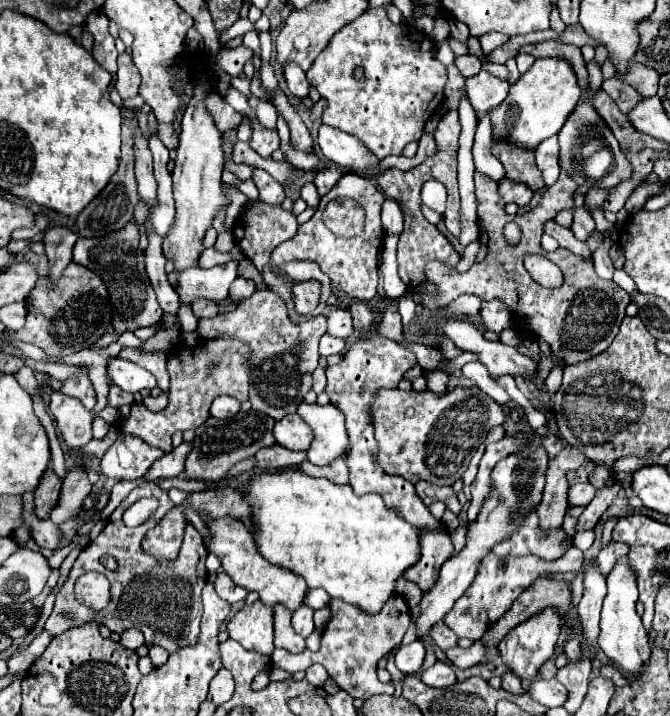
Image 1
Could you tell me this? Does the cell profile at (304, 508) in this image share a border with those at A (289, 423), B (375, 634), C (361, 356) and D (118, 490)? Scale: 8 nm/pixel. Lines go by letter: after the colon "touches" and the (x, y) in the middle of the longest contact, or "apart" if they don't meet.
A: apart
B: touches (361, 607)
C: touches (385, 504)
D: apart

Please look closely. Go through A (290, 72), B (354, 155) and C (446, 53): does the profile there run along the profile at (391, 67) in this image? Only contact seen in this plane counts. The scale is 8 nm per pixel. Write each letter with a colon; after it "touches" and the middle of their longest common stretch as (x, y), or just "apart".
A: touches (307, 78)
B: touches (353, 136)
C: touches (438, 58)

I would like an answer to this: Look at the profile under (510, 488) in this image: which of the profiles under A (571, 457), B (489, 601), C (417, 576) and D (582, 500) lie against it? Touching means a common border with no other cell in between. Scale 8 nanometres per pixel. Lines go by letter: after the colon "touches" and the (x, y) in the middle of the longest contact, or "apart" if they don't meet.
A: touches (544, 486)
B: touches (468, 586)
C: touches (439, 571)
D: apart

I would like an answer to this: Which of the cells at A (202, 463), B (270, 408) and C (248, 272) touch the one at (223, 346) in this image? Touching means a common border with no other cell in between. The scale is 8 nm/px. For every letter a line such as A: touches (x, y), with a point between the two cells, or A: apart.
A: touches (203, 423)
B: touches (246, 355)
C: apart

